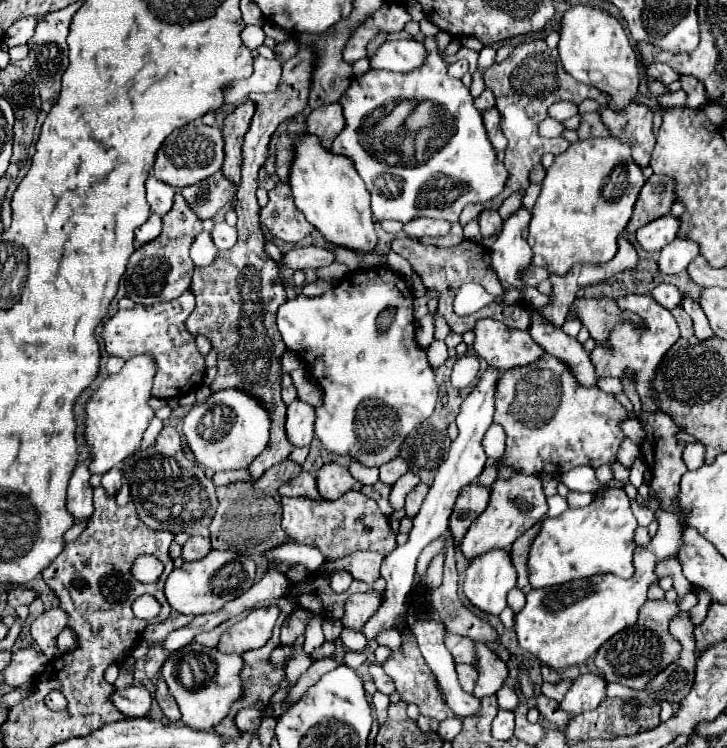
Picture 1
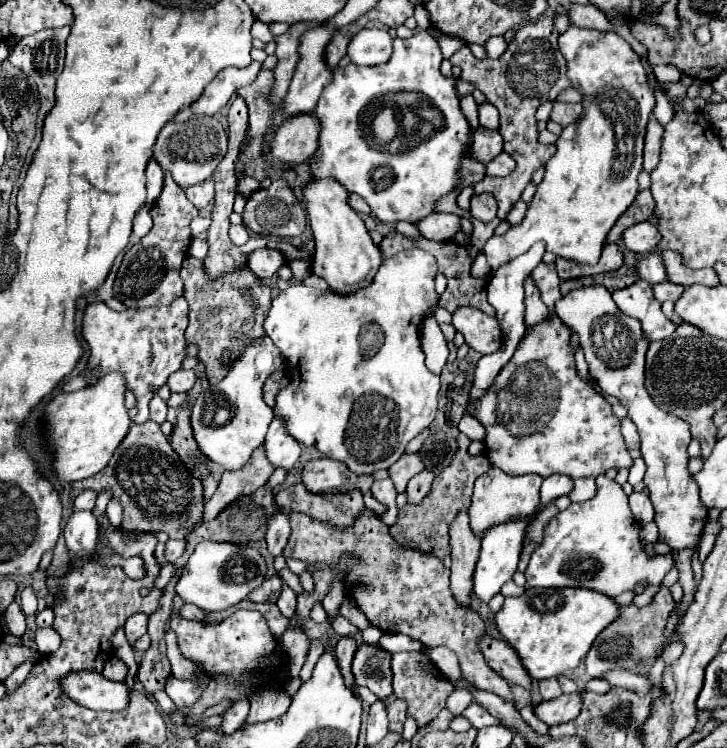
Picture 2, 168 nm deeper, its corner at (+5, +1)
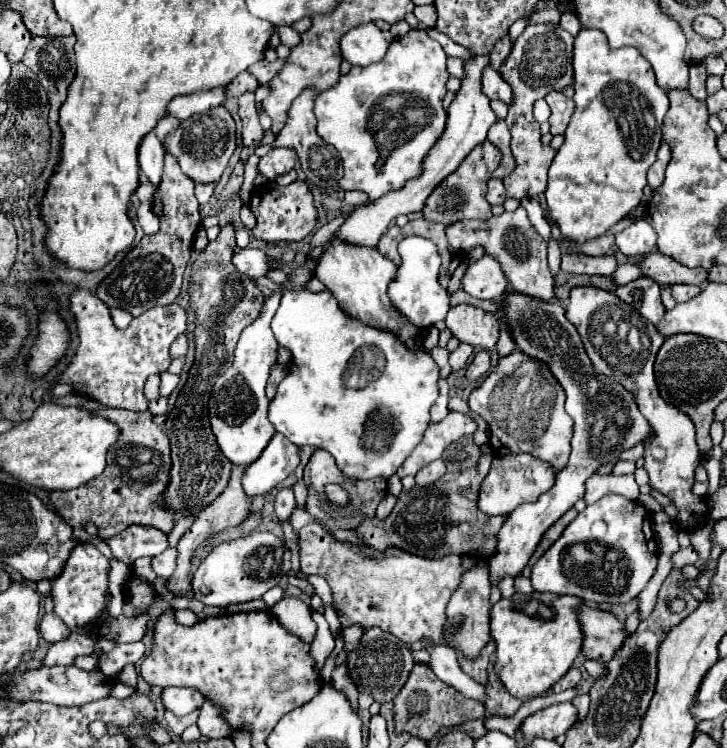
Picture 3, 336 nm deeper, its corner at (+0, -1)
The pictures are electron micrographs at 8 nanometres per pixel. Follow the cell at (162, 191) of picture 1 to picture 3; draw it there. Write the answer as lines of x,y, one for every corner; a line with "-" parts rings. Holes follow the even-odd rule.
150,132
142,138
138,146
138,164
154,186
158,186
158,178
162,176
162,162
164,162
164,146
156,138
156,134

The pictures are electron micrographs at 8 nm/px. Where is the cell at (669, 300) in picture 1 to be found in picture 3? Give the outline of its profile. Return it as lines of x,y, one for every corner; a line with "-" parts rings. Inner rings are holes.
674,284
672,286
672,296
676,302
688,302
700,292
702,292
700,286
690,286
690,284

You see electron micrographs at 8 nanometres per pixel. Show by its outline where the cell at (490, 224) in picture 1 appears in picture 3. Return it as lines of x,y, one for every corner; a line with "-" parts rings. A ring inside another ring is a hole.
490,178
490,180
488,180
486,200
488,200
492,206
496,206
496,204
504,204
504,200
506,200
506,190
504,190
502,180
498,180
498,178

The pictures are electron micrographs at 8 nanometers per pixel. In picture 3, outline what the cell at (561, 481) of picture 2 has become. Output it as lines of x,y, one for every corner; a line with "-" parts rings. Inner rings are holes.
506,290
498,300
498,312
504,324
514,338
514,344
520,352
548,364
554,378
566,392
566,412
574,420
574,436
572,436
572,454
568,464
556,474
554,486
544,492
536,502
520,504
504,522
498,532
498,548
496,554
490,558
490,580
492,580
492,594
490,604
496,604
502,596
496,588
498,578
502,576
518,576
522,568
528,564
530,556
534,554
536,544
540,542
542,534
564,514
568,512
576,500
584,496
584,482
604,464
616,460
624,450
634,448
636,444
644,444
652,428
646,418
640,414
634,396
614,378
596,374
592,362
584,350
580,334
572,326
572,322
564,314
564,306
554,298
550,302
516,292

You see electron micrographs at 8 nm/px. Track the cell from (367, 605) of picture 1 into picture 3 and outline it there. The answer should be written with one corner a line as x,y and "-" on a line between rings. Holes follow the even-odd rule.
346,664
336,666
332,678
334,678
334,688
340,690
340,692
346,696
346,700
354,706
354,710
358,710
358,690
356,690
356,686
350,682
350,676
346,674

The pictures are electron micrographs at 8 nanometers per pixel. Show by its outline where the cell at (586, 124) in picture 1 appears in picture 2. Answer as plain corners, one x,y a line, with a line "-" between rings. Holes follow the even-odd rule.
555,102
551,120
559,122
561,126
569,126
569,124
575,124
575,122
581,118
581,112
583,112
583,106
581,106
581,104
563,104
563,102

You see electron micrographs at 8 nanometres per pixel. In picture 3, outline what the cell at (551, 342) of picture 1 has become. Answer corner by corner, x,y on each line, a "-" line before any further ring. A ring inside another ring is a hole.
522,206
514,212
492,216
490,220
456,222
446,228
446,236
450,246
454,246
454,250
470,250
474,246
482,246
486,254
490,254
494,260
500,262
500,268
506,274
510,288
522,290
526,294
534,294
536,298
542,300
554,298
554,276
550,274
546,262
546,242
536,232

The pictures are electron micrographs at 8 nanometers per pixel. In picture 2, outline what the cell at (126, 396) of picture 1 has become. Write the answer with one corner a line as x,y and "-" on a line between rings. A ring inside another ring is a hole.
109,372
99,378
93,386
77,392
57,394
45,408
47,420
47,442
55,452
55,474
59,480
75,482
95,476
109,464
113,452
127,436
131,418
125,408
127,382
123,372

